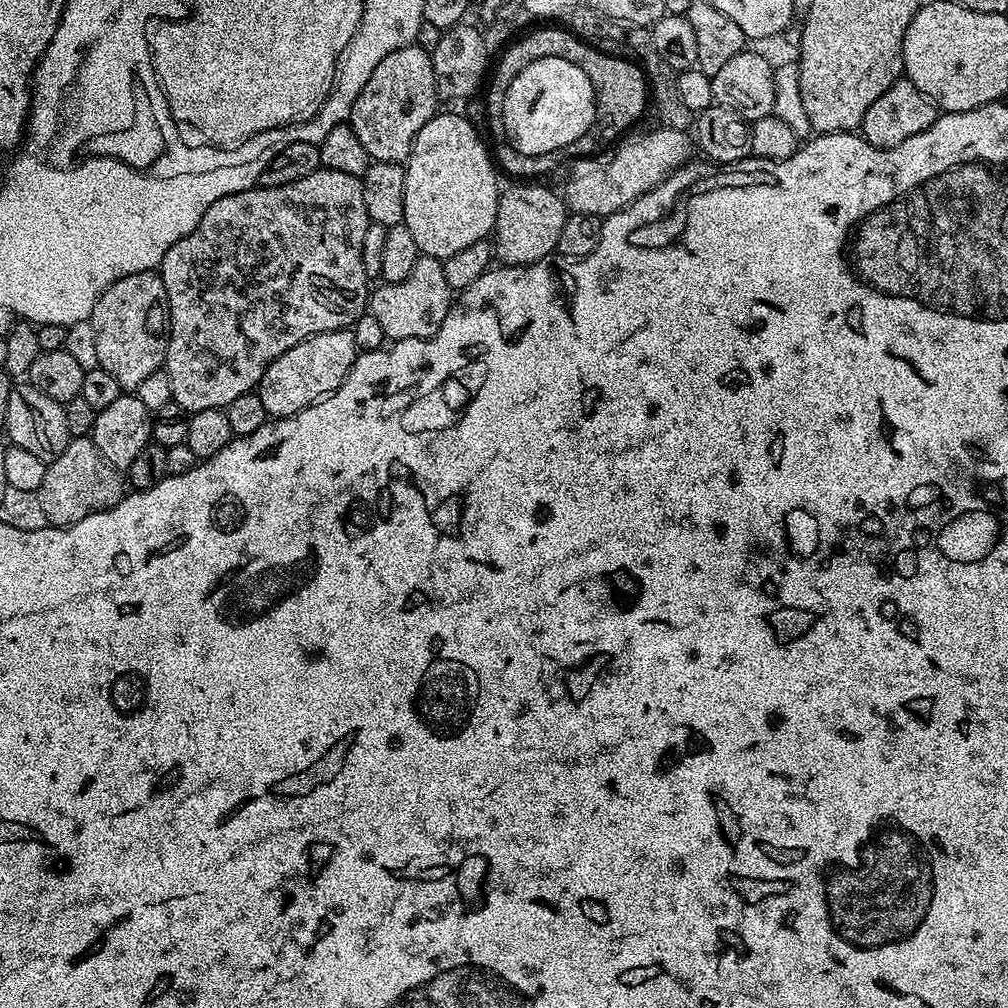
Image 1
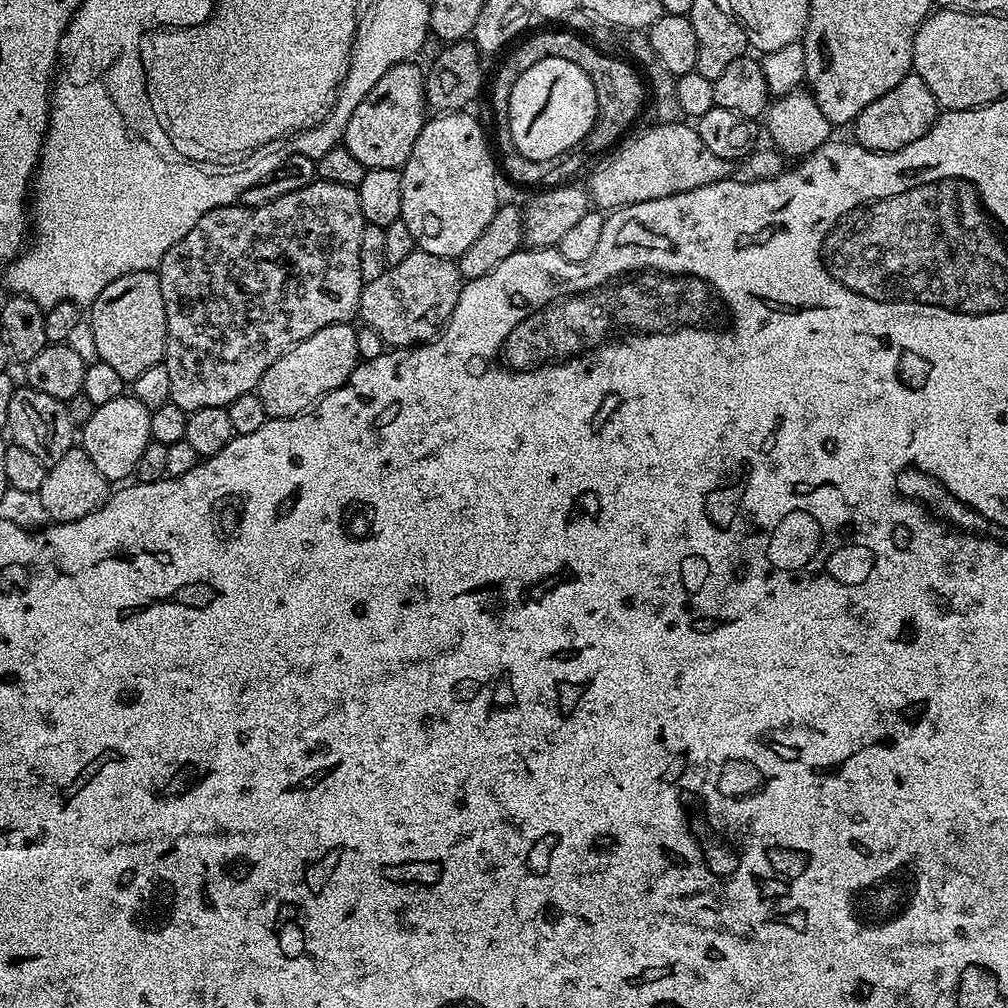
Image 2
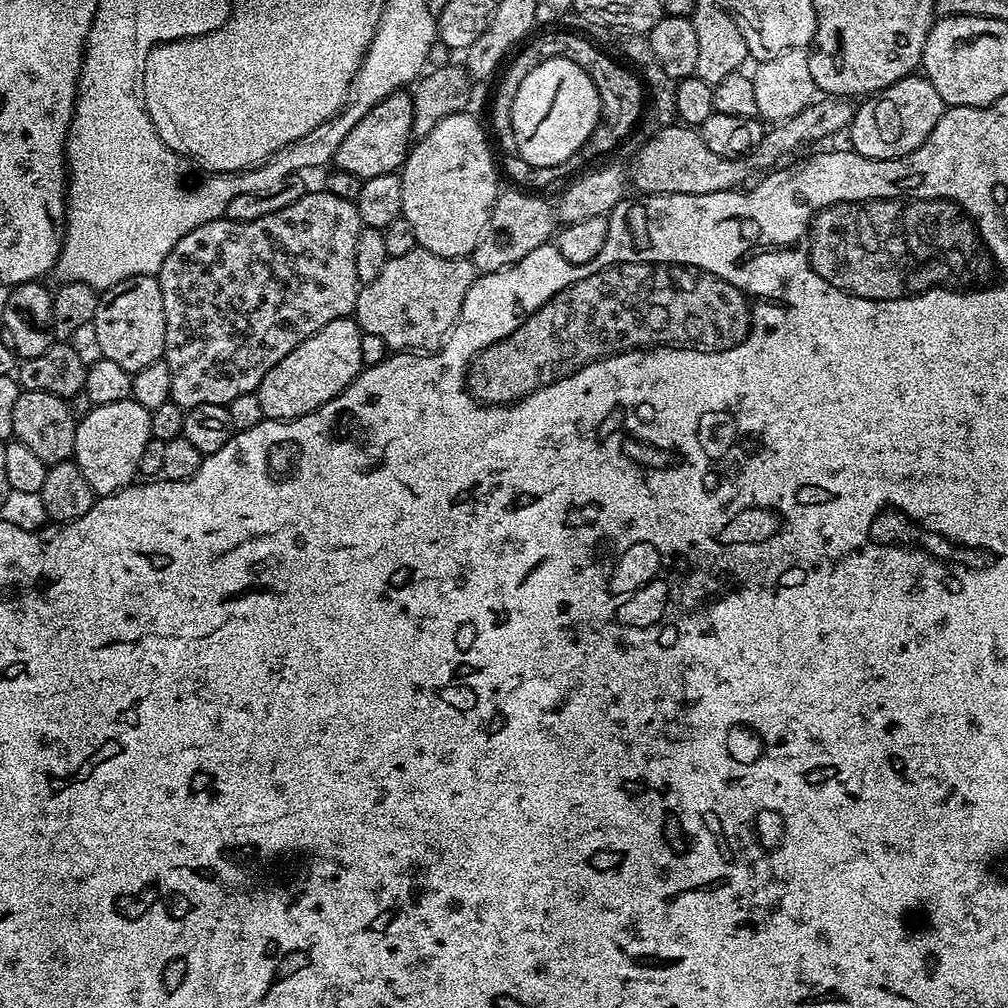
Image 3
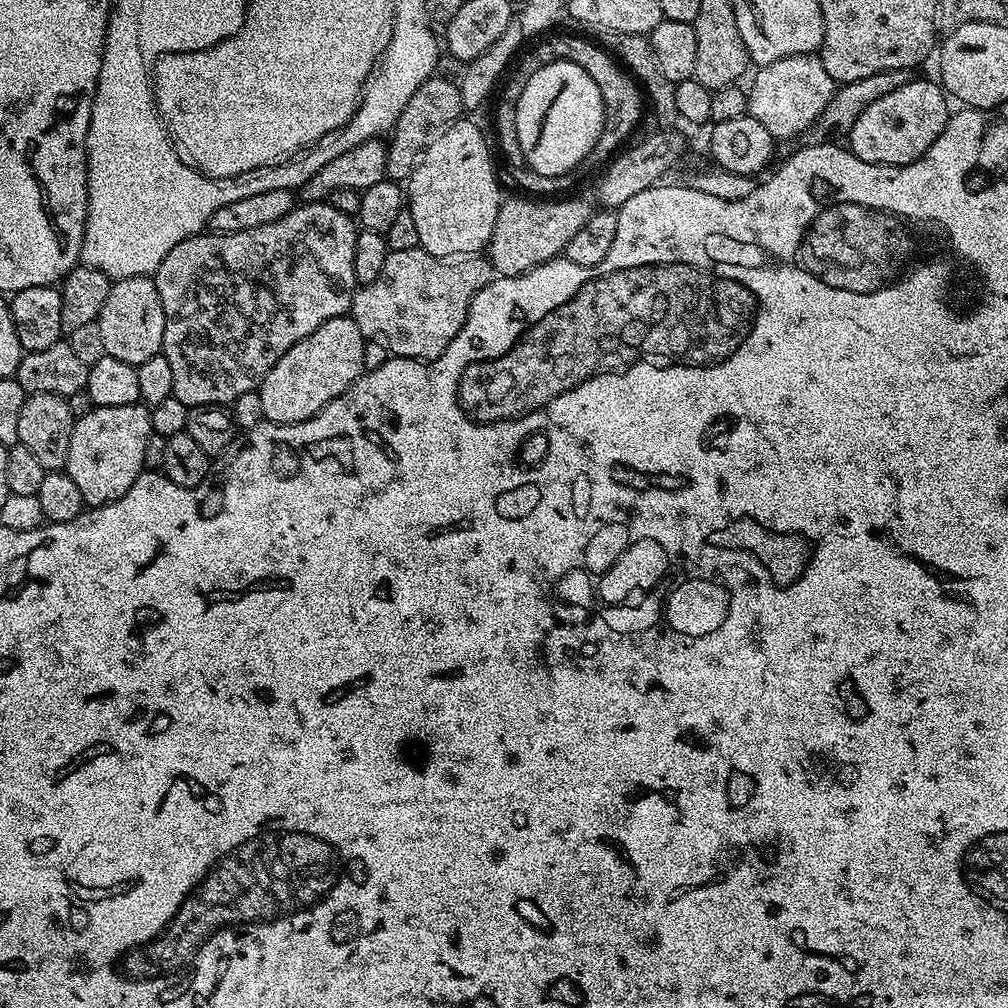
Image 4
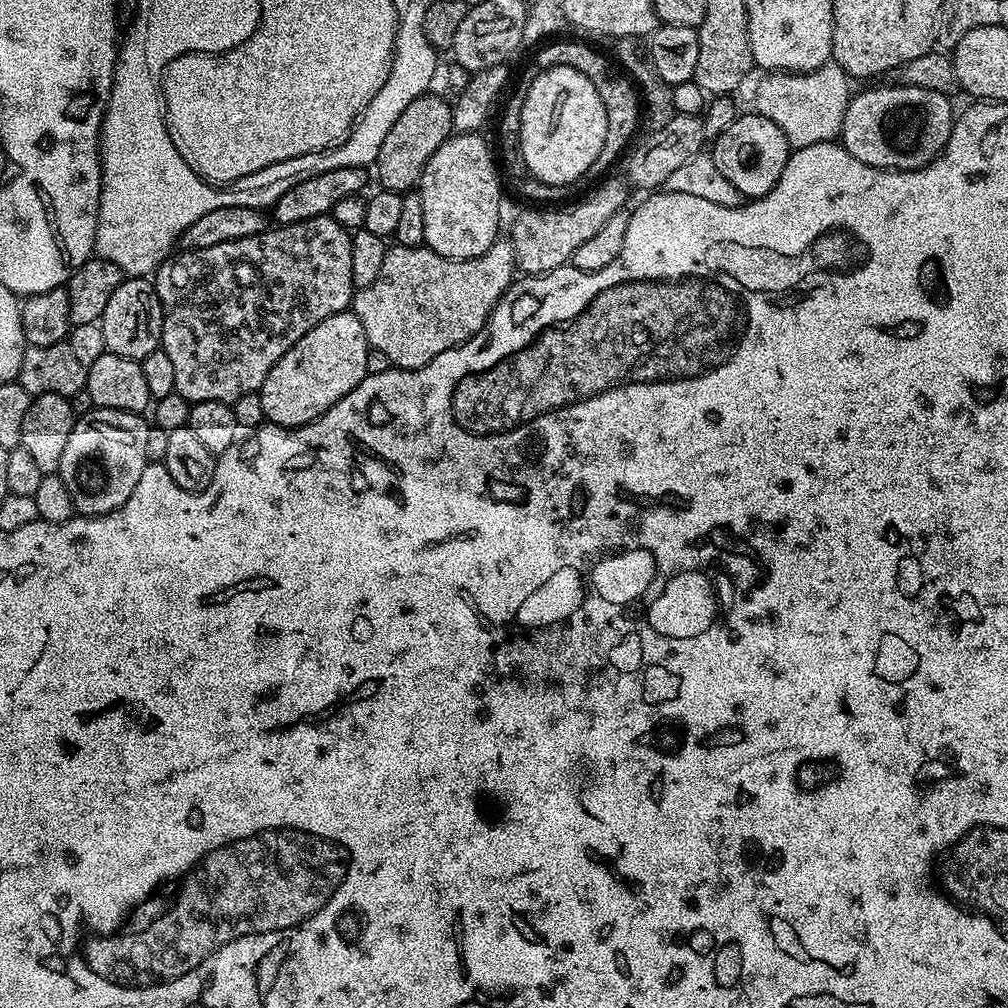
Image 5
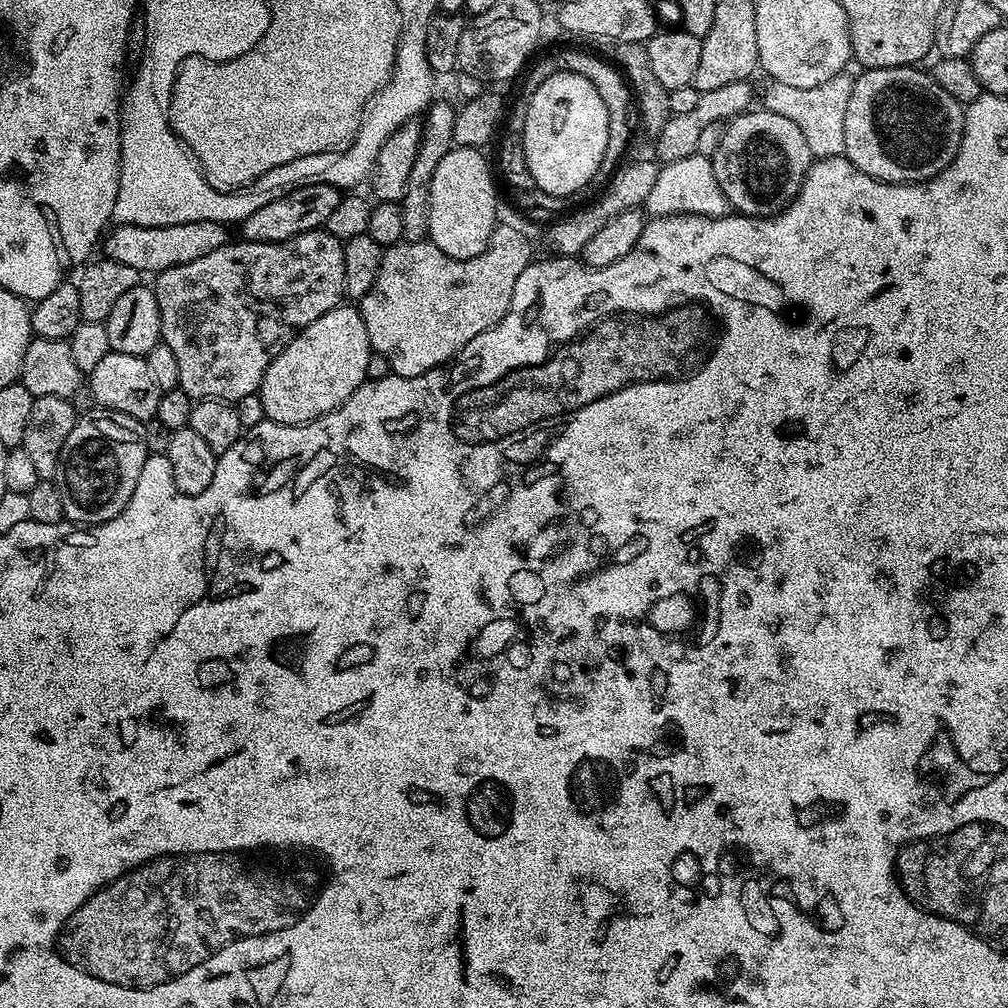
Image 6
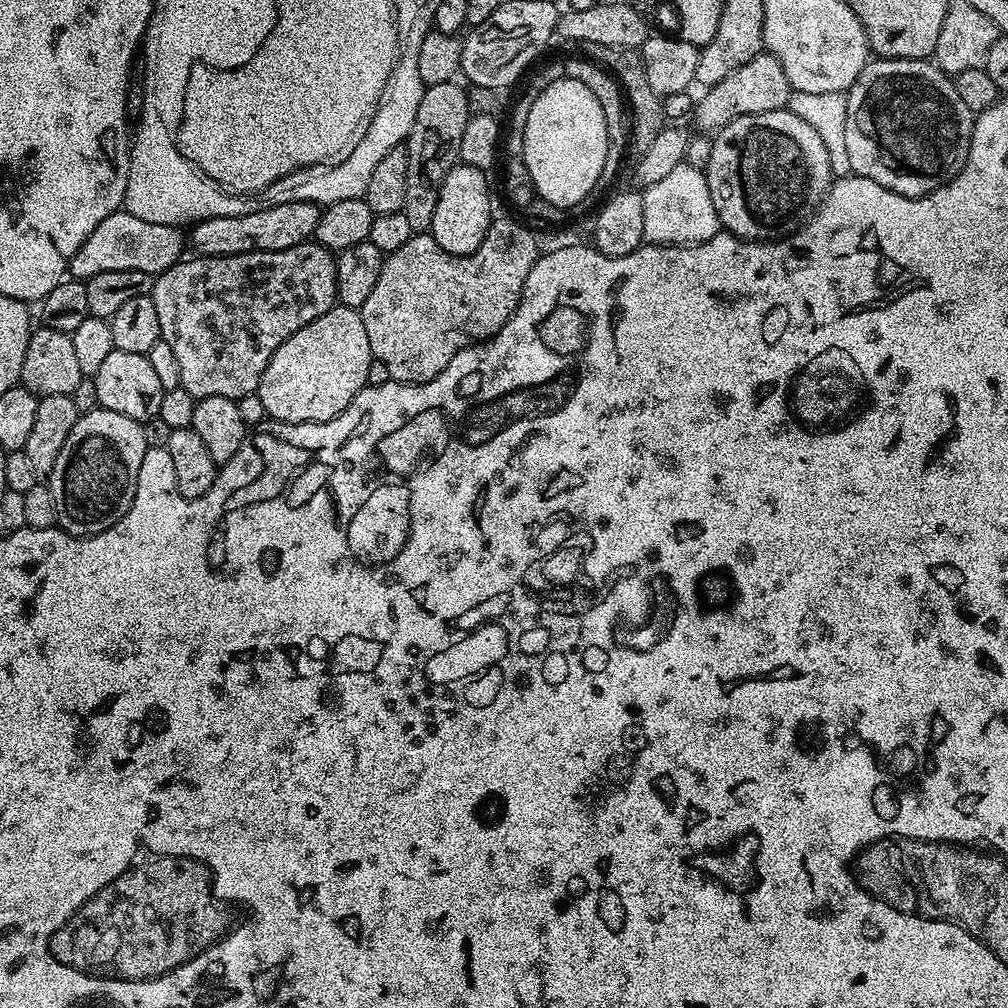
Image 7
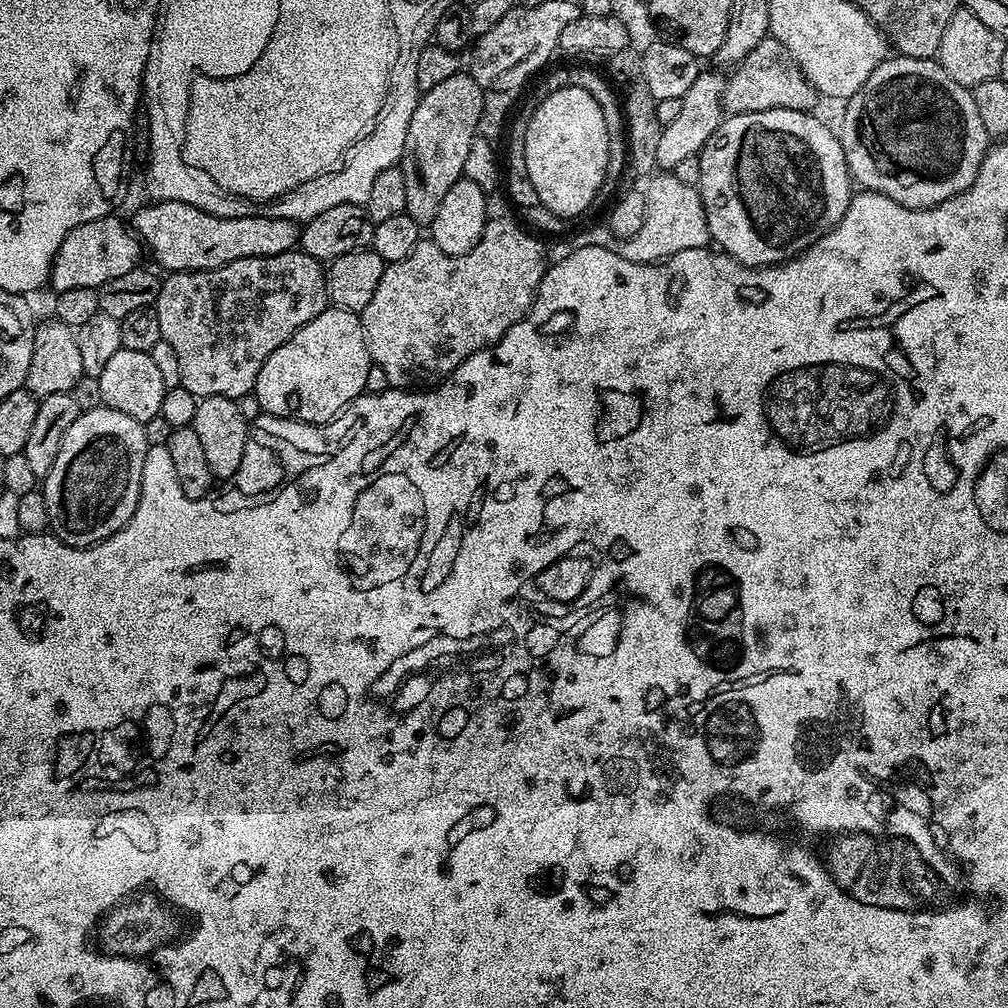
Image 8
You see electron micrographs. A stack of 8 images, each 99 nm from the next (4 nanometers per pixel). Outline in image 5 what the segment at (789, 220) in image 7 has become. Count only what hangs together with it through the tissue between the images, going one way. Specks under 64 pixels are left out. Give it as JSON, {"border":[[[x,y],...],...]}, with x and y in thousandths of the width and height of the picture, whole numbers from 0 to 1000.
{"border":[[[734,113],[731,114],[730,120],[705,144],[704,154],[713,172],[733,188],[738,196],[749,196],[761,192],[772,181],[784,154],[784,144],[780,133],[763,117],[751,113],[744,113],[744,115]]]}

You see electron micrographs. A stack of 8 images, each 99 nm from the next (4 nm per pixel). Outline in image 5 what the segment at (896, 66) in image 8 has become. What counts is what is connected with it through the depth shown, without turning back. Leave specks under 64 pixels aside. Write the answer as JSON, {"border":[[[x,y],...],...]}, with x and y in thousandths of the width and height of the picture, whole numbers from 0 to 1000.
{"border":[[[881,81],[878,87],[851,90],[841,100],[835,128],[837,148],[859,165],[904,171],[929,158],[944,132],[945,100],[927,89]]]}

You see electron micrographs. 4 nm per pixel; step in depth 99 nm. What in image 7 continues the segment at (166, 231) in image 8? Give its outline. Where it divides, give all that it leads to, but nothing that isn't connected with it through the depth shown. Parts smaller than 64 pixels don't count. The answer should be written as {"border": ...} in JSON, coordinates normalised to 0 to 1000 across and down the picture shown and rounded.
{"border":[[[280,200],[276,204],[257,206],[252,212],[196,218],[189,223],[188,242],[199,254],[231,254],[245,250],[271,250],[309,239],[313,233],[318,203],[304,200]]]}

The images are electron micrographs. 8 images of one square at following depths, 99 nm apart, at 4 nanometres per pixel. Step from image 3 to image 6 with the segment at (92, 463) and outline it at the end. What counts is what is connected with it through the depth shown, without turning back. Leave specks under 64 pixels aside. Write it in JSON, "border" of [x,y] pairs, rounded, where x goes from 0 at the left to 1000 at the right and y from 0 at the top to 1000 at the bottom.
{"border":[[[106,407],[80,412],[73,427],[69,427],[69,435],[65,435],[65,442],[62,442],[54,473],[62,494],[63,516],[76,522],[90,522],[116,512],[129,498],[148,450],[143,443],[140,418]]]}

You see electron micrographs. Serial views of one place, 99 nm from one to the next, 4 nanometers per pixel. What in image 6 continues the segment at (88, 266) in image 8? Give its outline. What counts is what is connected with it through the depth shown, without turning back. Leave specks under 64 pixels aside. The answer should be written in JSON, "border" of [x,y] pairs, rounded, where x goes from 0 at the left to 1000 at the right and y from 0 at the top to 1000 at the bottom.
{"border":[[[181,220],[177,224],[115,222],[102,235],[102,253],[108,258],[125,260],[125,264],[133,264],[133,268],[137,268],[140,272],[147,272],[147,270],[158,272],[173,264],[181,264],[185,260],[204,256],[204,252],[227,241],[226,230],[227,227],[216,220]]]}

